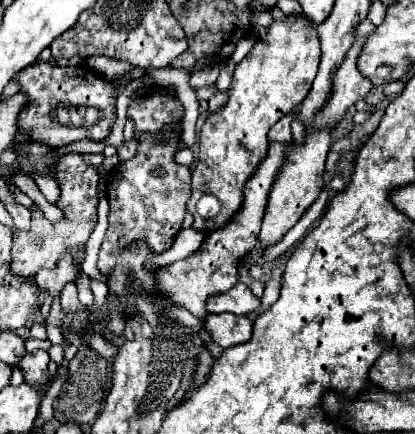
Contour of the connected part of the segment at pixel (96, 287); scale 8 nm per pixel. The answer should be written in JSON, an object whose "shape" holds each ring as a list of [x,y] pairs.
{"shape":[[[92,281],[92,291],[94,291],[94,311],[100,309],[106,293],[108,293],[108,285],[106,283],[100,283],[100,281]]]}

